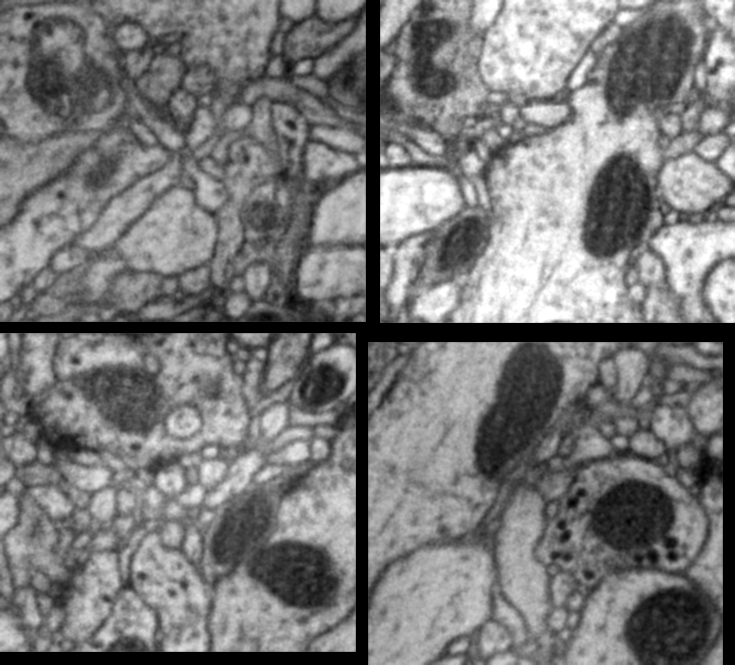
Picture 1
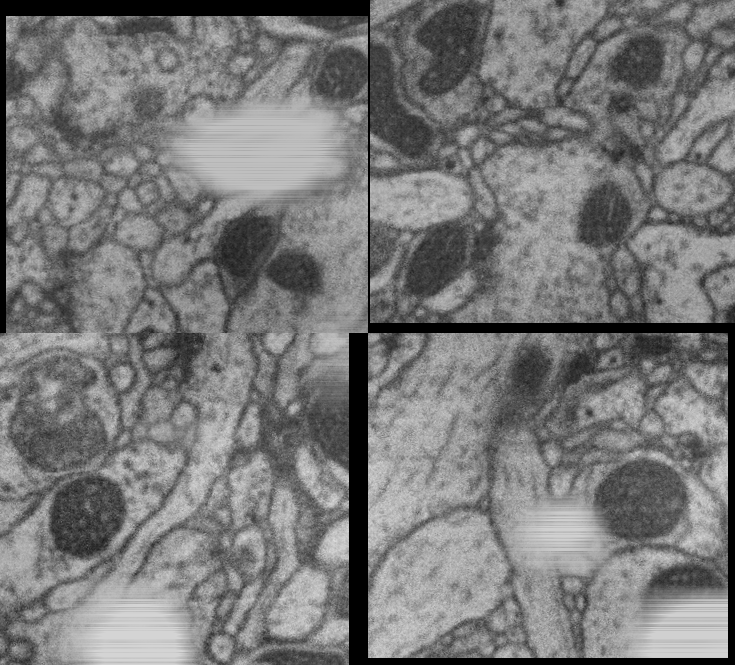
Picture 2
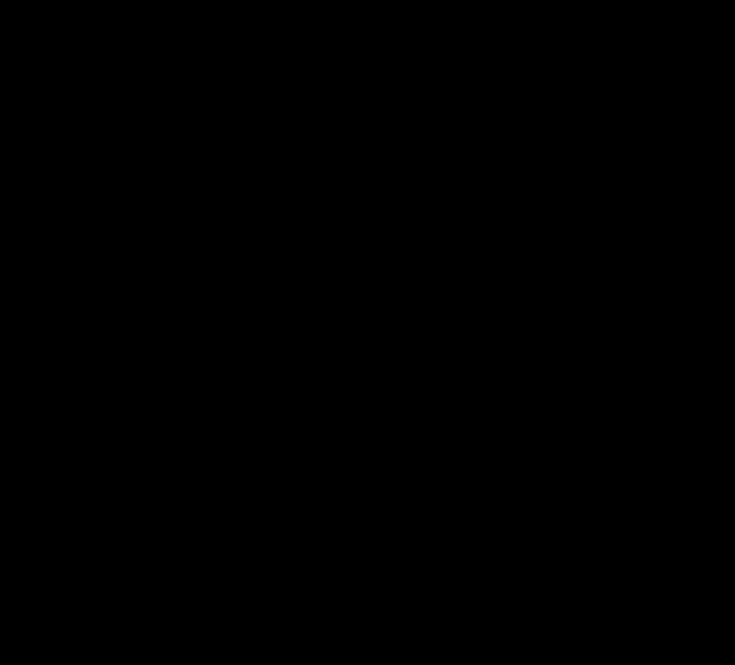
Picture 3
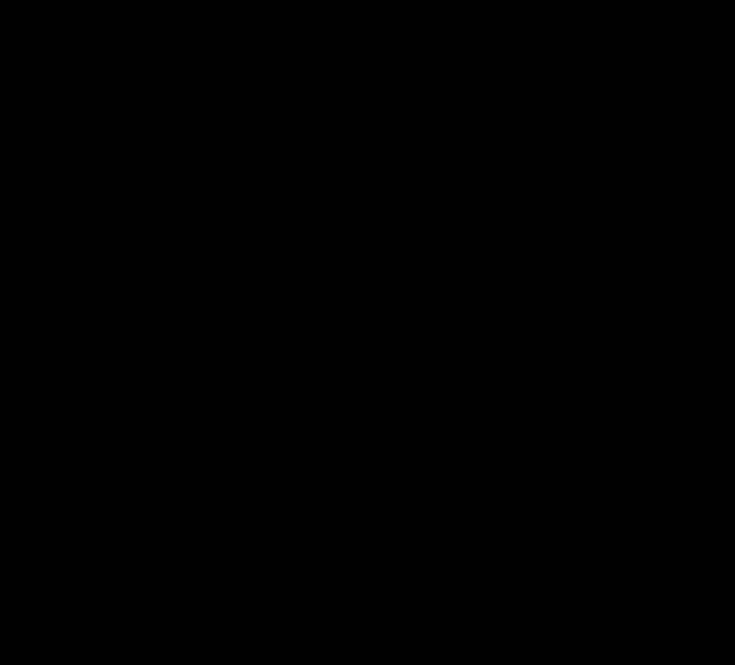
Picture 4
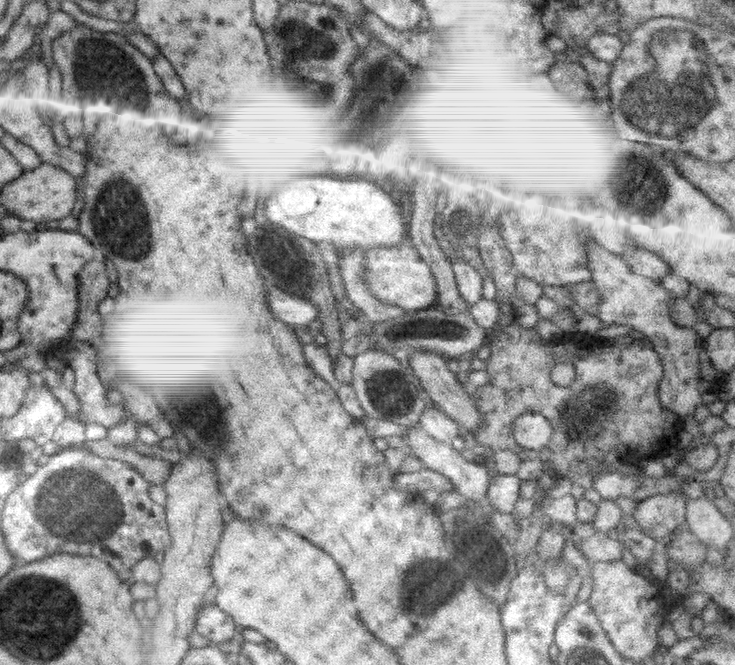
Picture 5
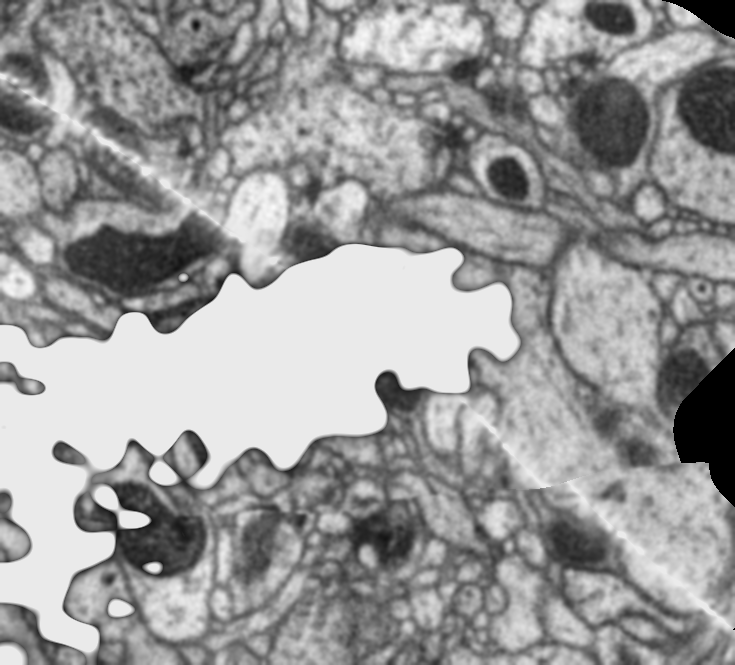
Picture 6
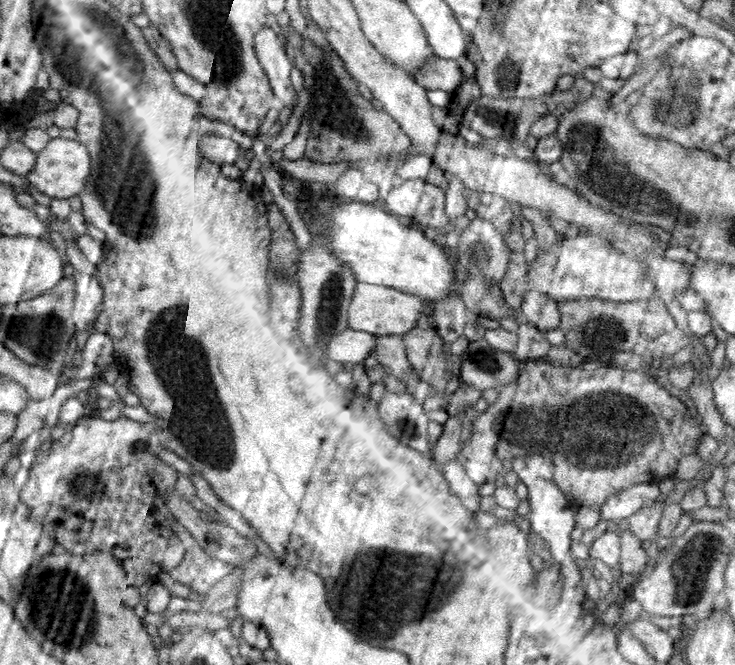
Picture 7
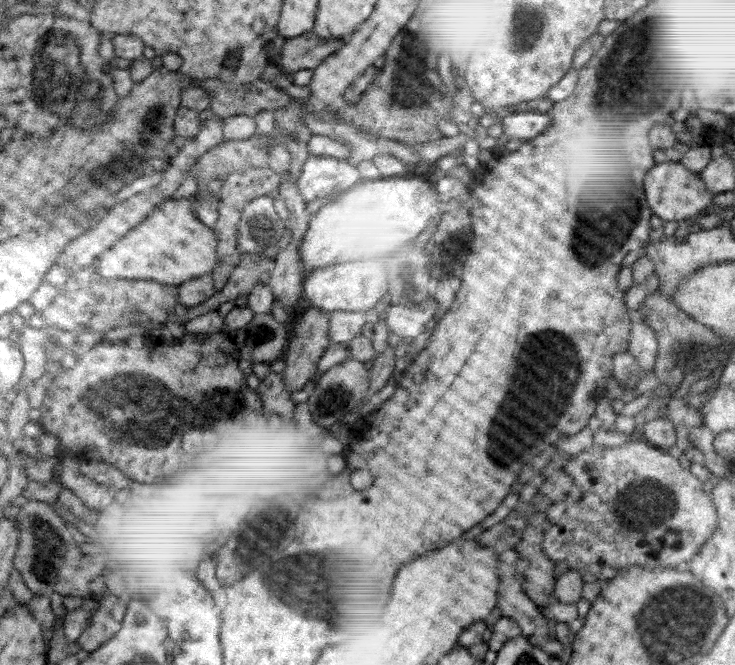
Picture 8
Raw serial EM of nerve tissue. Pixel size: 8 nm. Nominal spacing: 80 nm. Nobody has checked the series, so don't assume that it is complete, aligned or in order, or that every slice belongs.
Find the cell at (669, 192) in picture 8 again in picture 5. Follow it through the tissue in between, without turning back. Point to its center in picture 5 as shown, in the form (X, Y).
(47, 195)

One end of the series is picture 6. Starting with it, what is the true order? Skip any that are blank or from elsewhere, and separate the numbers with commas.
6, 2, 5, 1, 8, 7

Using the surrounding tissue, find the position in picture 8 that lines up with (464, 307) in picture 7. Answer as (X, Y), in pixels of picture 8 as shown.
(274, 285)

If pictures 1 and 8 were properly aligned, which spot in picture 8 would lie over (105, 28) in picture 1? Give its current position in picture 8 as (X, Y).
(107, 39)

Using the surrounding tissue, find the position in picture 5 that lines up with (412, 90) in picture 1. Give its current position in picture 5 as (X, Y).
(342, 101)

